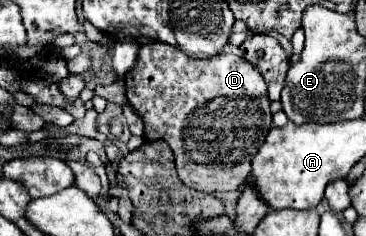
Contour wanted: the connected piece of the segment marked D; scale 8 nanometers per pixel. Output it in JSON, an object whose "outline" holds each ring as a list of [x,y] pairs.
{"outline":[[[147,42],[139,48],[139,54],[137,54],[137,62],[135,66],[131,68],[131,72],[125,74],[125,88],[127,88],[127,102],[129,106],[143,118],[143,126],[145,126],[145,132],[143,132],[143,140],[145,142],[155,142],[155,140],[165,140],[169,144],[169,148],[173,150],[175,154],[175,164],[177,164],[177,174],[181,178],[181,182],[193,190],[199,190],[199,192],[205,192],[205,194],[211,194],[211,192],[225,192],[225,190],[237,190],[249,176],[251,172],[251,160],[253,156],[257,154],[261,142],[265,140],[267,132],[273,128],[273,122],[271,122],[271,110],[269,110],[269,96],[267,96],[267,84],[265,84],[265,78],[259,74],[259,70],[249,64],[245,58],[241,56],[235,56],[235,54],[219,54],[217,58],[207,58],[207,60],[197,60],[197,58],[189,58],[183,50],[179,50],[177,46],[165,46],[161,42]]]}

